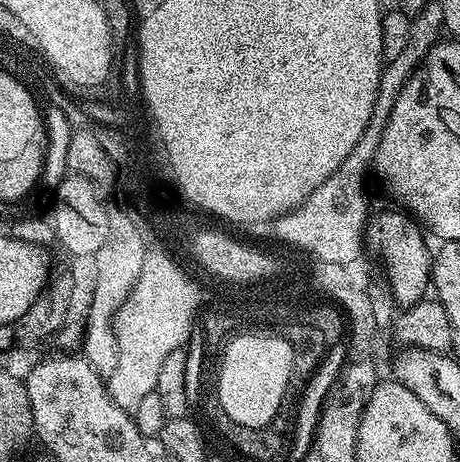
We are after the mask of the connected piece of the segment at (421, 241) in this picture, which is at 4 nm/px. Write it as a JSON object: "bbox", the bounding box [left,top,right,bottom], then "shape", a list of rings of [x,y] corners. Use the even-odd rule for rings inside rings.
{"bbox":[366,212,433,307],"shape":[[[406,212],[383,213],[366,226],[366,244],[373,245],[383,260],[383,269],[387,272],[386,284],[389,286],[394,304],[399,307],[416,305],[424,300],[431,285],[431,262],[433,249],[427,246],[424,230]]]}

